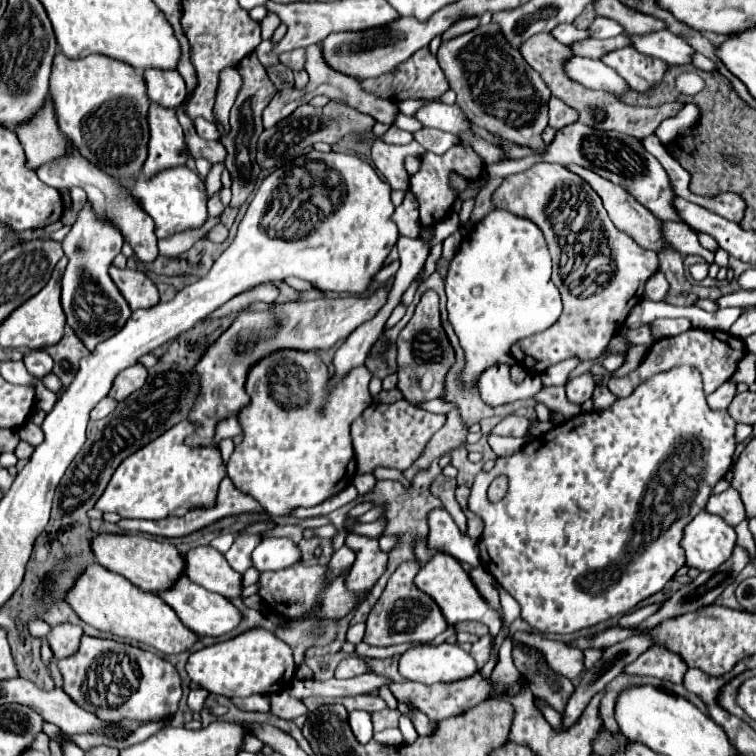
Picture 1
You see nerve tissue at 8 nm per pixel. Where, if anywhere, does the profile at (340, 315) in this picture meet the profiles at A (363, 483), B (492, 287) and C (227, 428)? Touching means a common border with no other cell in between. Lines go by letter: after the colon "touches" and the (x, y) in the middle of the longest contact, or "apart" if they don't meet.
A: apart
B: apart
C: touches (221, 421)

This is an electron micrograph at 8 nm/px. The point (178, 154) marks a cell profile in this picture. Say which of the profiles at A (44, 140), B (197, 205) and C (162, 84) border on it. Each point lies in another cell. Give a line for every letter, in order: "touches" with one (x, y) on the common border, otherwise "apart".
A: apart
B: touches (160, 170)
C: touches (163, 105)

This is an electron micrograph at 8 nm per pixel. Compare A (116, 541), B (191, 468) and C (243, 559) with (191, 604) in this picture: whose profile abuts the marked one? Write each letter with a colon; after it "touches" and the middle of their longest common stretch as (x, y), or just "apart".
A: touches (170, 586)
B: apart
C: apart

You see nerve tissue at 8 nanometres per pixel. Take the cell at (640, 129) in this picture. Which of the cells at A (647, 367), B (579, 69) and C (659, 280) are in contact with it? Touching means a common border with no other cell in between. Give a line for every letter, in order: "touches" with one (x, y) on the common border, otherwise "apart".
A: apart
B: touches (580, 83)
C: apart

